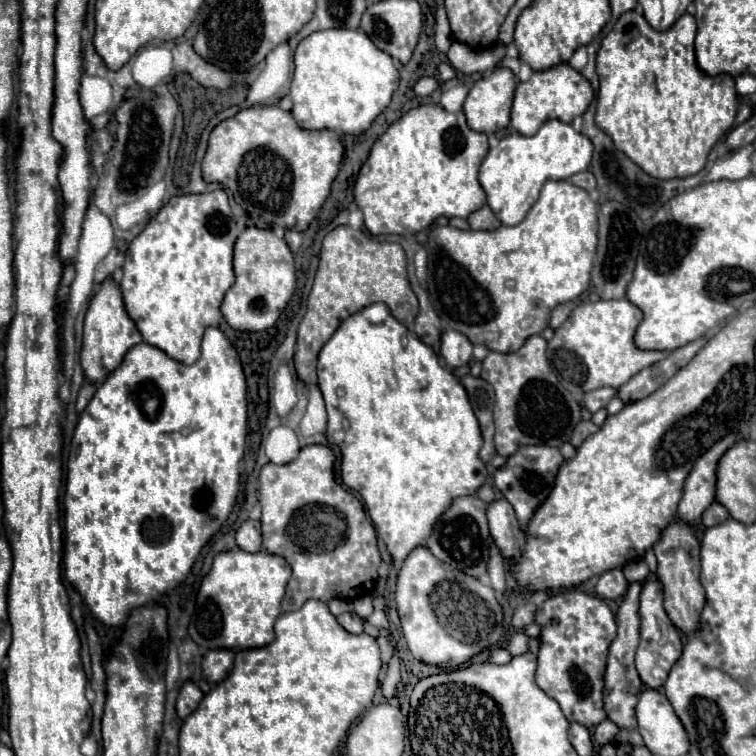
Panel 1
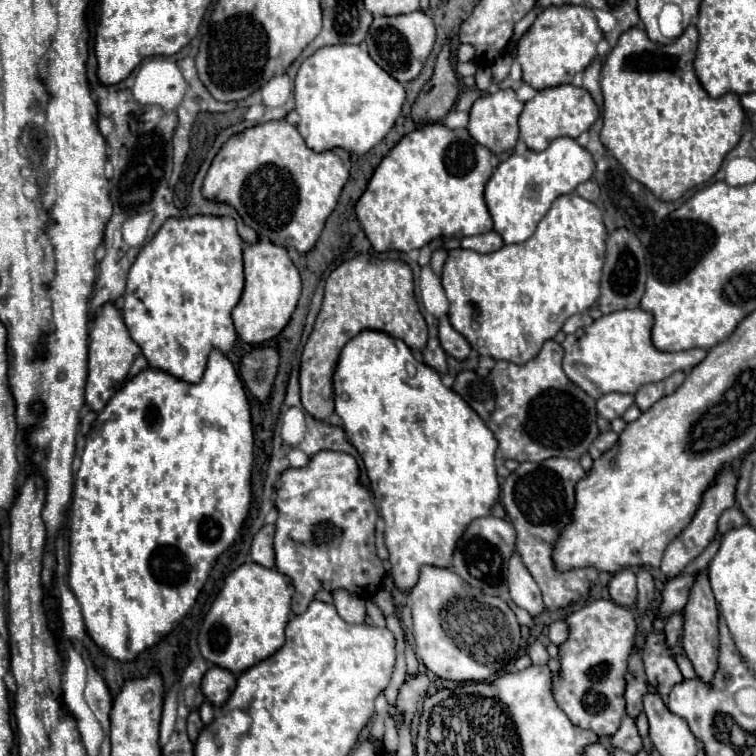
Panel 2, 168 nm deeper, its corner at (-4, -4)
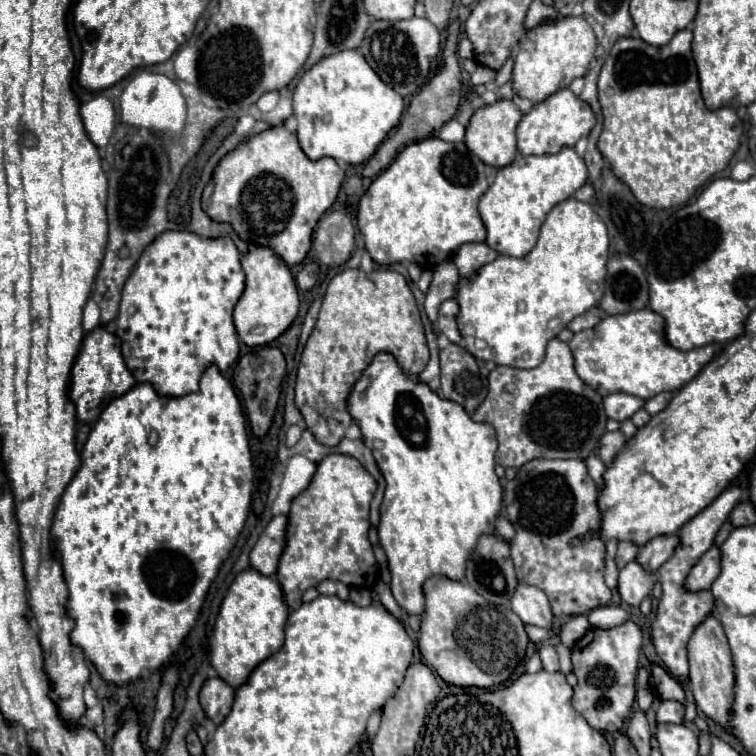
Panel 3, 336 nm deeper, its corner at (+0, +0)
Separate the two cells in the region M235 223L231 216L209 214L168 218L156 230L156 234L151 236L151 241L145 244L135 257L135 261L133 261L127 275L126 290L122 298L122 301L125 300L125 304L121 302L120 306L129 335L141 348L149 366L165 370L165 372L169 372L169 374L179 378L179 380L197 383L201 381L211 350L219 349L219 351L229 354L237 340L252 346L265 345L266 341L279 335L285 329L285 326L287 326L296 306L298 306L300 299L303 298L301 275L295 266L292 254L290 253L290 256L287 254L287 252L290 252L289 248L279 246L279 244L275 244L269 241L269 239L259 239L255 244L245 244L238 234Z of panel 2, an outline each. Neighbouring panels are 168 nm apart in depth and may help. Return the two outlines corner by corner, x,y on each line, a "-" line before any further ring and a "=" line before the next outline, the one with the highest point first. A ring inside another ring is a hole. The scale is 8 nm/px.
209,214
168,218
166,222
156,230
156,234
151,236
151,241
148,244
145,244
135,257
135,261
133,261
127,275
126,290
122,298
122,301
125,300
125,304
122,304
121,302
120,306
125,325
129,330
129,335
141,348
141,351
147,358
149,366
158,368
159,370
165,370
165,372
169,372
169,374
175,376
175,378
179,378
179,380
197,383
201,381
211,350
219,349
219,351
229,354
232,347
236,344
236,341
239,340
233,325
231,312
233,311
234,306
239,303
239,299
241,299
243,292
244,265
242,251
245,243
241,240
235,223
235,220
231,218
231,216
=
259,239
255,244
245,244
242,251
244,287
239,303
231,312
238,339
252,346
265,345
279,335
303,298
302,279
289,248
279,246
269,239

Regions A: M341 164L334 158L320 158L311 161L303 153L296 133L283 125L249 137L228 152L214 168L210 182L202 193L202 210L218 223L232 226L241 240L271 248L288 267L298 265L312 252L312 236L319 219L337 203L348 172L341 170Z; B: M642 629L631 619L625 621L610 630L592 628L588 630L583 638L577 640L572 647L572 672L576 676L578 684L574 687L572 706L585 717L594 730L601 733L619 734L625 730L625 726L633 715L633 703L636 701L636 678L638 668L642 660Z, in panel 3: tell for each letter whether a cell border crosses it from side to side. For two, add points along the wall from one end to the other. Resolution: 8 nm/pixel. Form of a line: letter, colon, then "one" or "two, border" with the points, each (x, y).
A: one
B: one

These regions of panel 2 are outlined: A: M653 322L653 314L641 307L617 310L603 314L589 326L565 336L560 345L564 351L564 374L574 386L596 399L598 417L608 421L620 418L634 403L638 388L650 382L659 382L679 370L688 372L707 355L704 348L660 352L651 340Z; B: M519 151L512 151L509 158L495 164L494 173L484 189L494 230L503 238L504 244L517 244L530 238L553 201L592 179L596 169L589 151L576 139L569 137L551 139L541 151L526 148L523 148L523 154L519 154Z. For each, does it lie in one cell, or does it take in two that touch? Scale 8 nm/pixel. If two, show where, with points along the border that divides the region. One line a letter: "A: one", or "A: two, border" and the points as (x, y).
A: two, border (633, 395), (621, 391), (609, 391), (596, 399)
B: one

